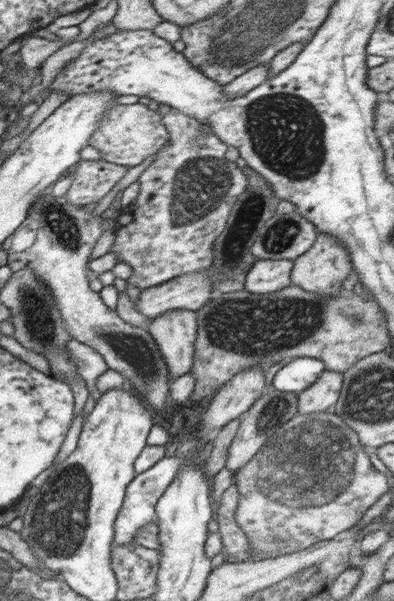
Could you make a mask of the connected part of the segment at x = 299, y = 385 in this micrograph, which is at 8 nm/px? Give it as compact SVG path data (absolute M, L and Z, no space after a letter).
M296 358L275 373L273 385L281 392L299 393L312 386L324 370L325 363L320 359Z

